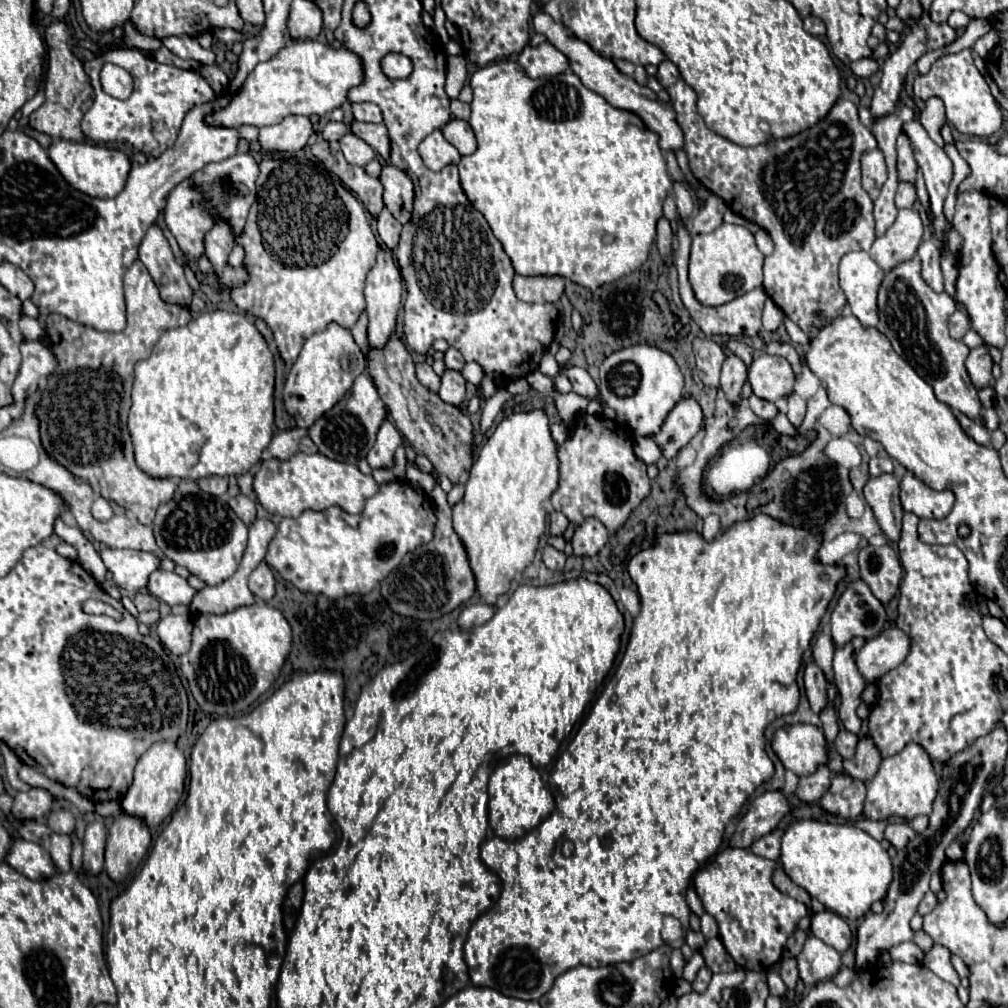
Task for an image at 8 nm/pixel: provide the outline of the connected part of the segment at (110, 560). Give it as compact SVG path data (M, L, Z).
M100 550L106 568L114 574L114 580L130 596L148 586L152 572L160 570L160 558L144 550Z

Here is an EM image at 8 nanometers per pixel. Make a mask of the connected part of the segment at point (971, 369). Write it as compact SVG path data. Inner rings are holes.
M986 346L970 350L970 356L966 358L966 368L970 374L970 380L976 390L982 390L992 380L992 358L988 354Z

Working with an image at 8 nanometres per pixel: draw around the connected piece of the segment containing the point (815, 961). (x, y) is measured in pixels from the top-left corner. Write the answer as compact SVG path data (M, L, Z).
M812 934L796 960L800 980L806 986L829 980L840 970L840 954Z

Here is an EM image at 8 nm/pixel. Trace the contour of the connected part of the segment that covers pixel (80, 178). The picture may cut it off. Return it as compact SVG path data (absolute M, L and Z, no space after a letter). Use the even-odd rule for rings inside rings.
M54 140L48 148L50 160L56 164L64 180L72 184L76 190L96 196L96 198L112 198L118 196L124 190L126 178L128 178L128 156L119 150L105 145L92 143L78 143L72 140Z

